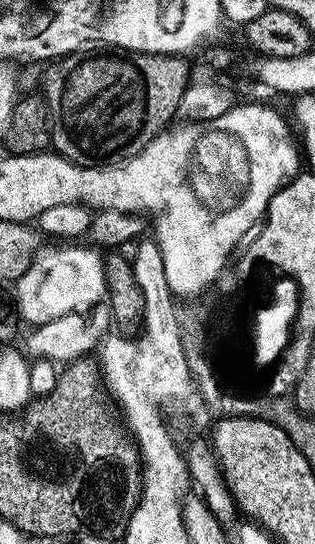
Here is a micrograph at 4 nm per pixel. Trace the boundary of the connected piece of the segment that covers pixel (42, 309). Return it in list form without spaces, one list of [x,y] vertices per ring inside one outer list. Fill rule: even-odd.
[[[84,247],[55,251],[45,248],[38,253],[32,270],[23,280],[27,288],[19,294],[21,314],[32,327],[38,328],[71,314],[89,315],[96,305],[106,301],[109,293],[104,255]]]

